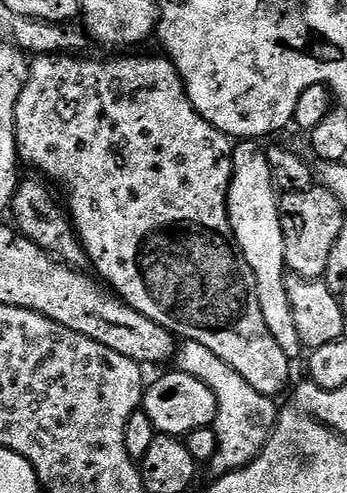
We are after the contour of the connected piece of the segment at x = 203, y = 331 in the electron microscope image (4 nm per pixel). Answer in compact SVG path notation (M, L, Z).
M65 53L37 55L31 60L28 80L22 89L22 97L18 97L16 106L16 153L19 162L29 163L36 170L33 172L39 173L45 180L53 184L61 183L64 186L64 191L68 194L66 210L71 218L72 226L75 227L84 245L84 251L88 254L88 263L97 271L95 274L119 298L181 340L198 341L198 345L206 345L206 349L210 349L214 357L222 357L222 361L226 361L226 365L230 365L234 373L238 373L250 385L254 385L258 393L269 397L283 396L284 386L288 383L290 360L286 357L286 353L282 353L282 349L278 349L278 341L270 337L270 329L266 329L262 309L258 309L254 273L250 273L250 265L246 265L242 257L228 220L228 190L232 180L233 140L222 134L214 125L207 123L196 112L188 96L188 90L184 88L184 80L176 72L176 66L173 65L171 59L167 57L104 59L99 63L96 59L84 58L88 57L77 57L75 54Z

